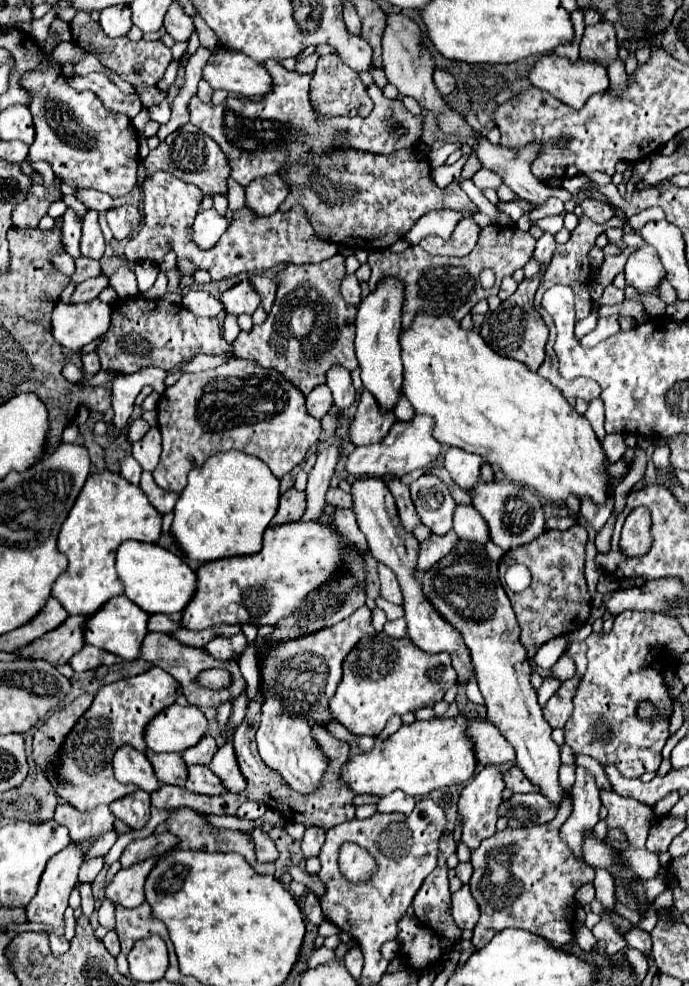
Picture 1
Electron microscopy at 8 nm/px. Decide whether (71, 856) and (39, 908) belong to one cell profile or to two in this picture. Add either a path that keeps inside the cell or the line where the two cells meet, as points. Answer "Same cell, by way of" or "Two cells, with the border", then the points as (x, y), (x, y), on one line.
Same cell, by way of (52, 876)

